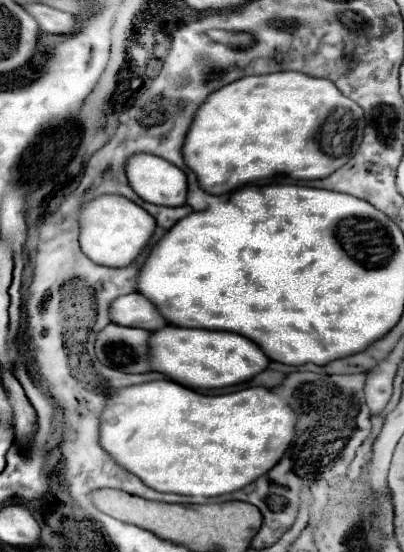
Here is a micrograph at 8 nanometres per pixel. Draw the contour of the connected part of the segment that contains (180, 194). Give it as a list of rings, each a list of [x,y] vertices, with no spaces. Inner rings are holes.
[[[134,153],[126,161],[130,187],[148,203],[178,207],[186,203],[186,175],[176,165],[148,153]]]

